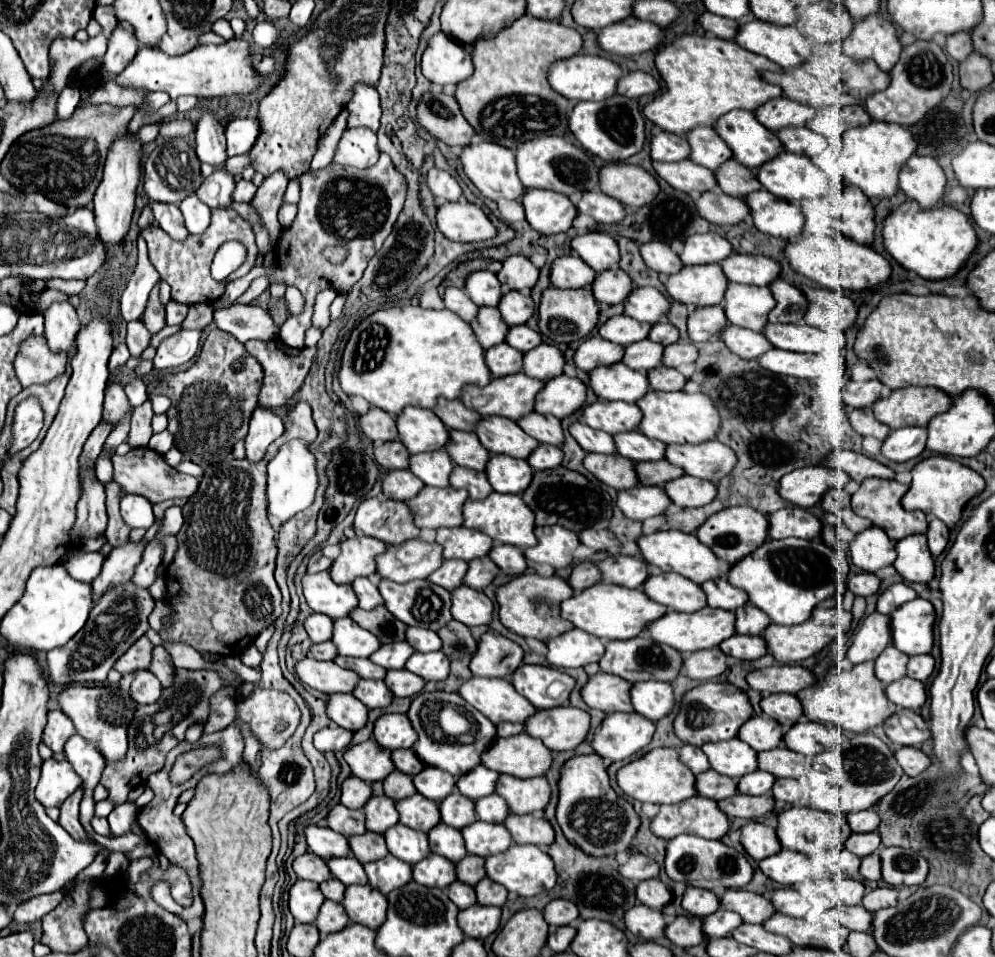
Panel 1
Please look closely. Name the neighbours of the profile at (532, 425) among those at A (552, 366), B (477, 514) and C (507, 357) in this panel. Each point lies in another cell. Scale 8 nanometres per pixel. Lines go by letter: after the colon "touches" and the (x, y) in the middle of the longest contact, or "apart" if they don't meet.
A: apart
B: apart
C: apart

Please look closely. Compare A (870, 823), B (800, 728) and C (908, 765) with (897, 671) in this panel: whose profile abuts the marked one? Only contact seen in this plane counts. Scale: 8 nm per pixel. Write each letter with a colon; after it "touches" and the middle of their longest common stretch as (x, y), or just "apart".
A: apart
B: apart
C: apart

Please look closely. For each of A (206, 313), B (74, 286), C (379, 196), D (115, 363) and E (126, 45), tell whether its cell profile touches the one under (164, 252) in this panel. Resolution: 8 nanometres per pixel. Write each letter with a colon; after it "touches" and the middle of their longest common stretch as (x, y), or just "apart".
A: touches (200, 302)
B: apart
C: touches (232, 280)
D: apart
E: apart

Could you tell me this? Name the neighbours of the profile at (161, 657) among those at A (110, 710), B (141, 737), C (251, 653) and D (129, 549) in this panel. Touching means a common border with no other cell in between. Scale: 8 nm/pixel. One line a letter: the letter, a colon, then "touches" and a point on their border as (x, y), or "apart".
A: apart
B: touches (173, 680)
C: apart
D: apart

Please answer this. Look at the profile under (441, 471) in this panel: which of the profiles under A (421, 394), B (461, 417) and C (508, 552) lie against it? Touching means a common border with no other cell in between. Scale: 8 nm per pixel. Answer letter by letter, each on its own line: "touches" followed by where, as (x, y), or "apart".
A: apart
B: apart
C: apart

